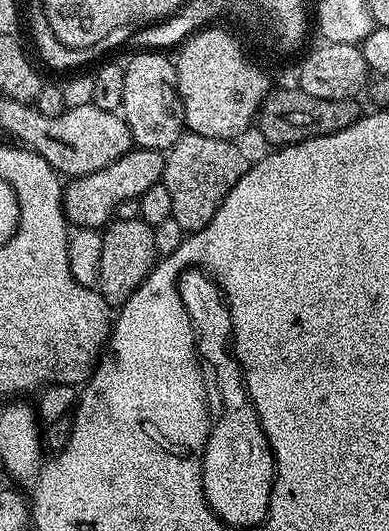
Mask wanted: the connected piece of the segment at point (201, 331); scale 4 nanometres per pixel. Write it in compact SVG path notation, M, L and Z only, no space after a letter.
M196 267L188 268L179 275L178 286L179 297L191 319L191 328L195 331L195 350L213 385L214 395L215 392L219 395L224 409L248 407L247 382L243 378L243 367L235 359L231 343L231 315L222 288L212 276Z

